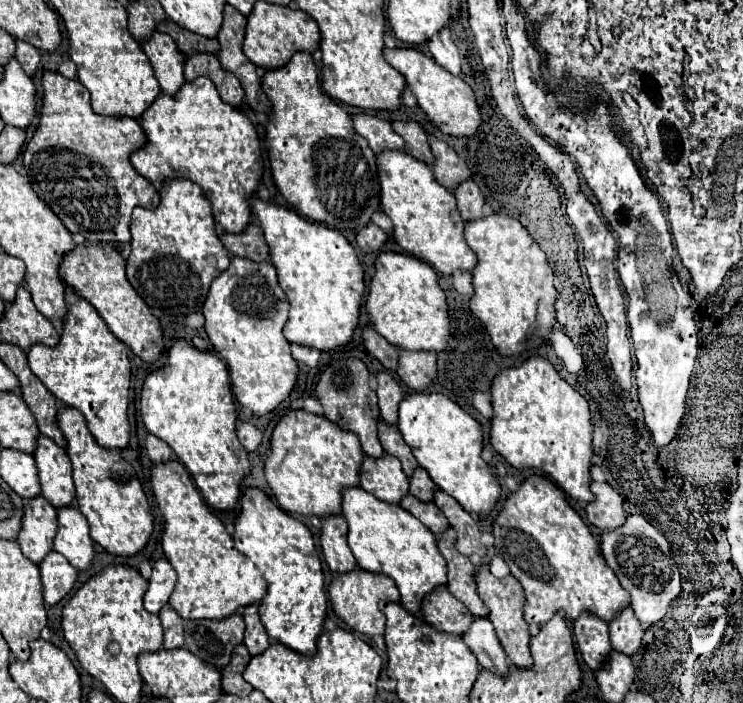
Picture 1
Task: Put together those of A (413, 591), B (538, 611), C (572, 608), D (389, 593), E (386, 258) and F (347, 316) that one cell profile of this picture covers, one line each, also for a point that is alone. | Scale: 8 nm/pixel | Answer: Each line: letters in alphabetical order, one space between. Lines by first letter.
A
B C
D
E
F

